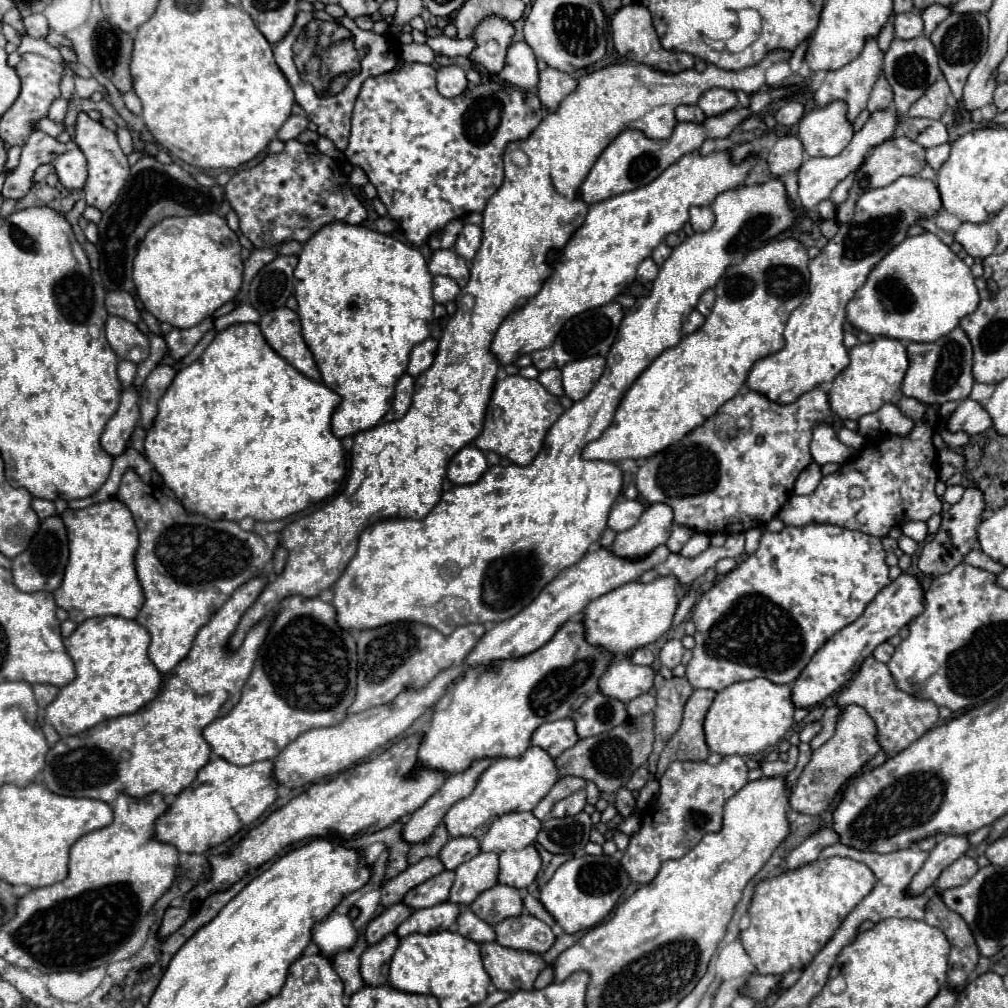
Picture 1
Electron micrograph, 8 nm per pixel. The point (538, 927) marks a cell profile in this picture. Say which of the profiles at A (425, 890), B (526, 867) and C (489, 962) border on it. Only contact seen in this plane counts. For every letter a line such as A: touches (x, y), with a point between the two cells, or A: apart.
A: apart
B: apart
C: touches (516, 949)

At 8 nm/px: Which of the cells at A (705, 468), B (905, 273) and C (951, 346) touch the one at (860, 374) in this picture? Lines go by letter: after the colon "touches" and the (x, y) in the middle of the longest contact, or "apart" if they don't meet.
A: touches (829, 402)
B: touches (891, 338)
C: touches (906, 369)

